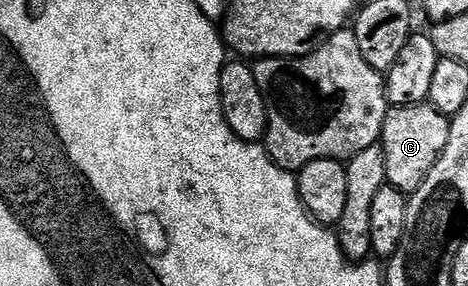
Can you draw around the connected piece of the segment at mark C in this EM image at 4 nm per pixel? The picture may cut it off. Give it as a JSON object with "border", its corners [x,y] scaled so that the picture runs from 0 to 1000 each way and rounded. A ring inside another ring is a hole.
{"border":[[[910,367],[855,371],[838,381],[823,420],[823,448],[814,486],[814,528],[827,563],[825,633],[844,664],[855,664],[865,685],[878,682],[878,657],[891,657],[900,643],[900,615],[908,615],[908,594],[917,573],[925,573],[925,552],[942,517],[959,503],[959,462],[964,413],[940,399],[936,385]]]}

